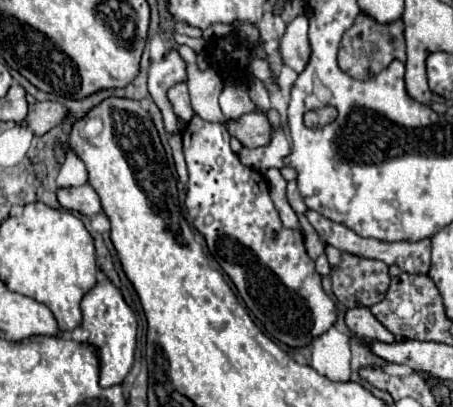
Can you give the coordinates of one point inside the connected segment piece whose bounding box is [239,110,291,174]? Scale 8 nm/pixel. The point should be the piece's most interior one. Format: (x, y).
(273, 156)

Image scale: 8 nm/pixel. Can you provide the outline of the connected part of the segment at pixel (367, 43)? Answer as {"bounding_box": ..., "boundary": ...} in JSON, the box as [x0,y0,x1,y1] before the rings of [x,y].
{"bounding_box":[339,12,405,80],"boundary":[[[361,12],[355,24],[343,34],[339,46],[339,68],[357,80],[369,80],[377,76],[383,68],[387,68],[393,60],[405,62],[405,26],[403,20],[395,20],[389,24],[379,24],[373,16]]]}

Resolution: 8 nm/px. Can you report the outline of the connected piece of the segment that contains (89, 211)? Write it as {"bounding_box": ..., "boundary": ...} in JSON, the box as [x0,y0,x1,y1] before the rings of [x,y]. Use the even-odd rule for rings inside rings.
{"bounding_box":[57,184,101,218],"boundary":[[[83,184],[83,186],[77,186],[77,188],[59,188],[57,198],[59,198],[63,208],[79,212],[79,214],[89,216],[89,218],[101,212],[99,196],[95,194],[91,184]]]}

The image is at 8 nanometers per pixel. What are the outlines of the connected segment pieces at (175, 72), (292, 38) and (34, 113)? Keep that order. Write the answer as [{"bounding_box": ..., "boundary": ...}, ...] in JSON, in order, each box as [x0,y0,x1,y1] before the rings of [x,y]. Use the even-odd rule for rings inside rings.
[{"bounding_box":[149,52,187,98],"boundary":[[[169,52],[163,62],[151,64],[149,68],[149,94],[151,98],[165,98],[167,90],[177,84],[187,80],[185,72],[185,62],[177,52]]]},{"bounding_box":[281,16,311,72],"boundary":[[[297,16],[285,30],[281,38],[281,56],[285,66],[293,68],[295,72],[303,72],[305,66],[309,64],[311,58],[311,44],[307,38],[307,28],[309,22],[305,16]]]},{"bounding_box":[25,102,69,136],"boundary":[[[35,102],[29,106],[25,124],[35,130],[37,136],[47,134],[69,116],[69,110],[59,102]]]}]

